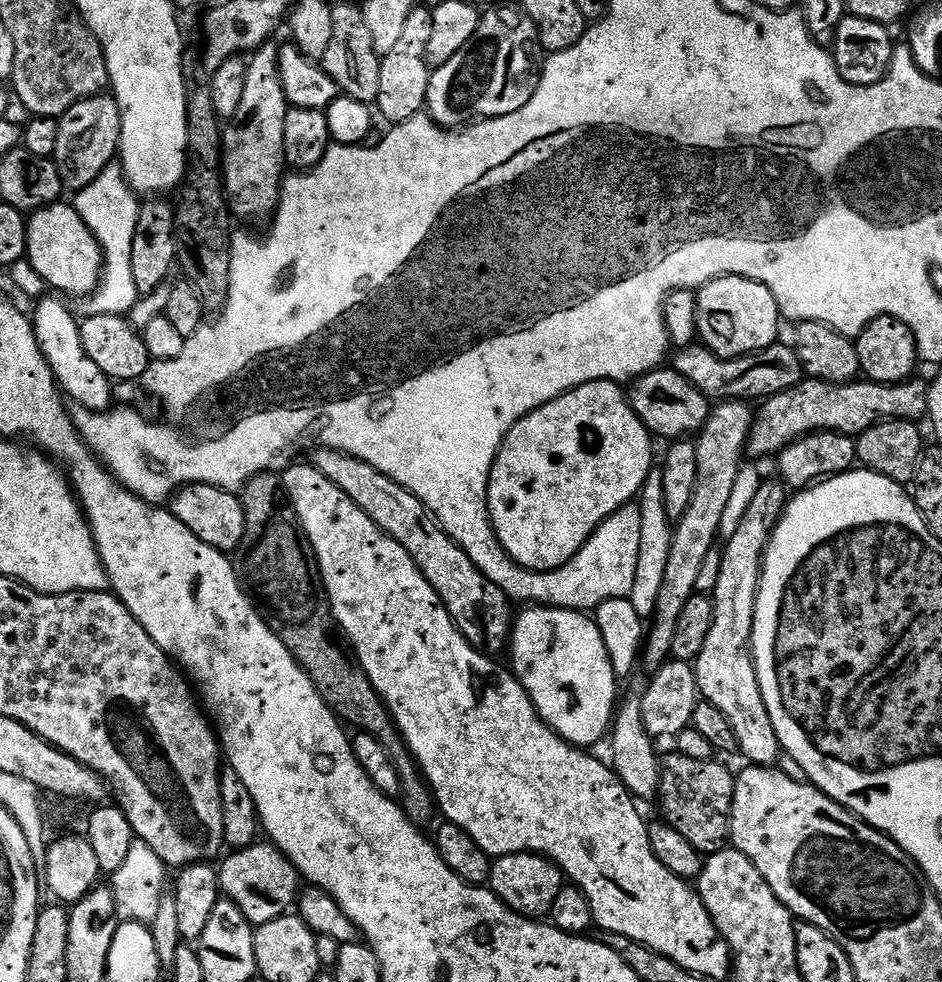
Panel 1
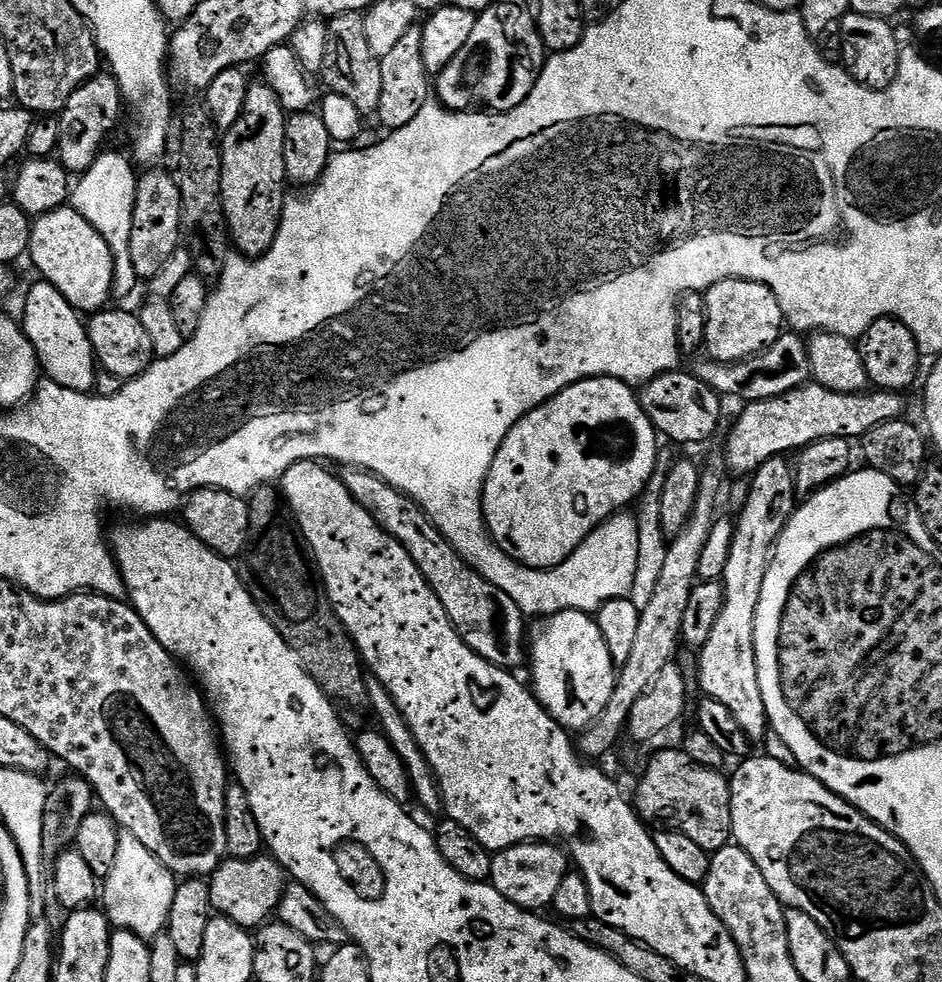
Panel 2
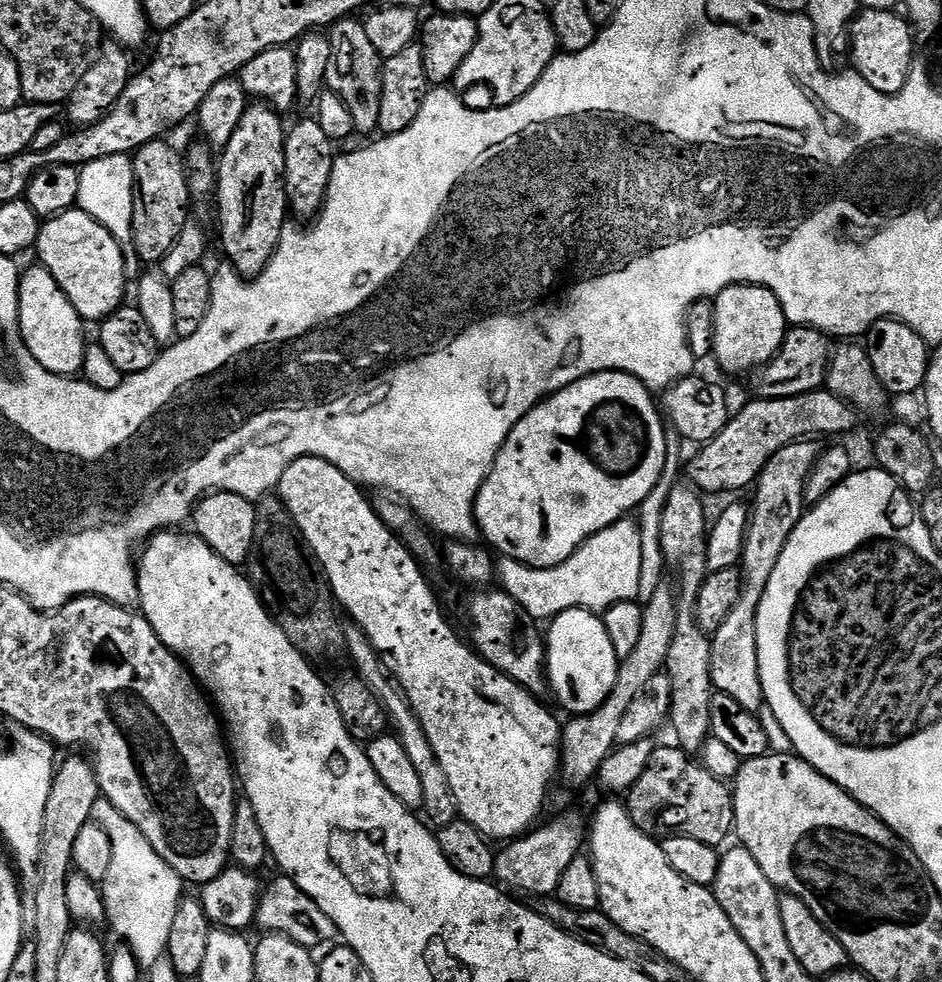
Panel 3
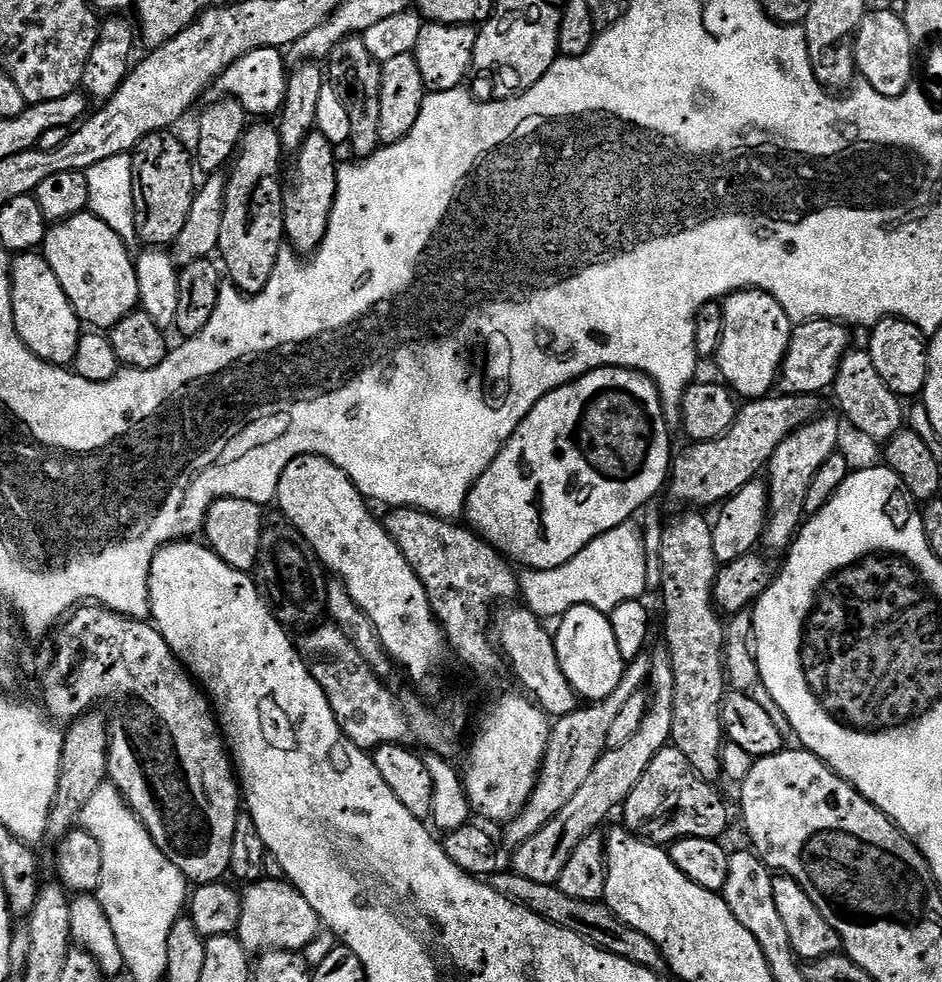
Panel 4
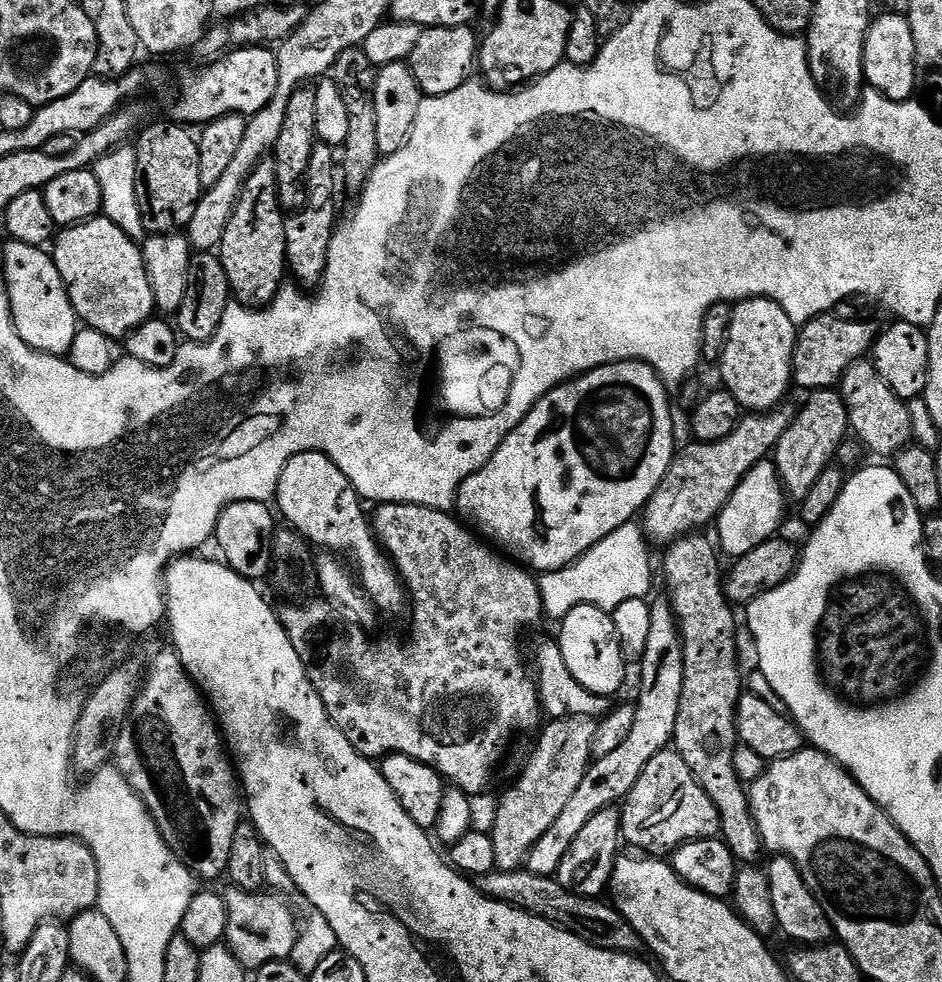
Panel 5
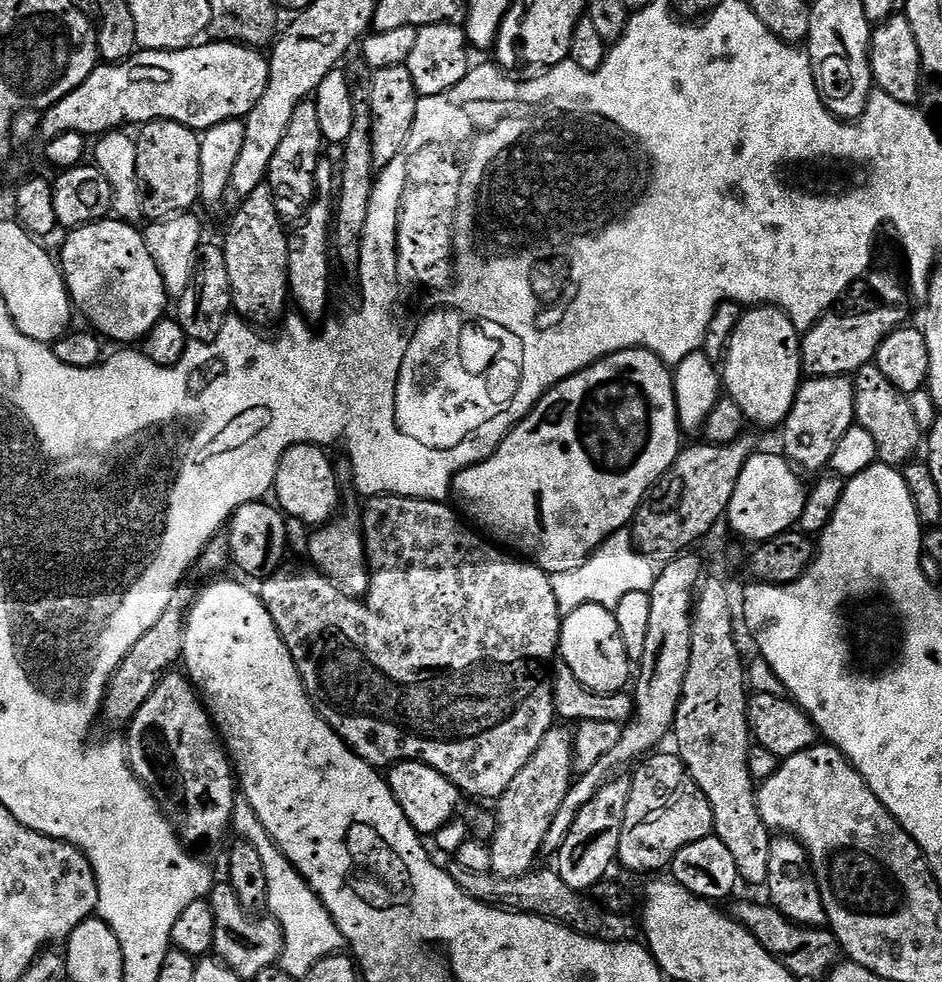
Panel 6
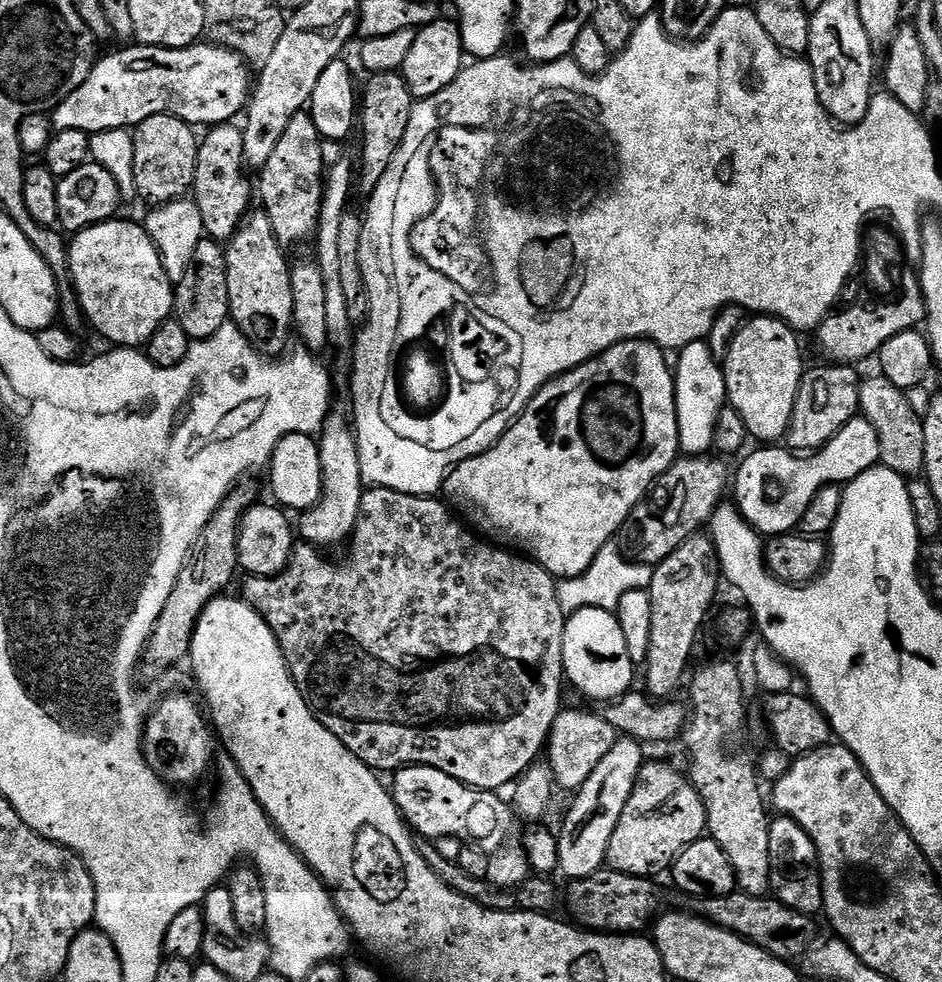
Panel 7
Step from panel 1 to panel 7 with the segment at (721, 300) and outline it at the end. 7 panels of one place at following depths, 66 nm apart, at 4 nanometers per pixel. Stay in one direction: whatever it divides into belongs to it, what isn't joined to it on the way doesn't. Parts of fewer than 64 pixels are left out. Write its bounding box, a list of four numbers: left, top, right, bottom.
[722,314,806,442]

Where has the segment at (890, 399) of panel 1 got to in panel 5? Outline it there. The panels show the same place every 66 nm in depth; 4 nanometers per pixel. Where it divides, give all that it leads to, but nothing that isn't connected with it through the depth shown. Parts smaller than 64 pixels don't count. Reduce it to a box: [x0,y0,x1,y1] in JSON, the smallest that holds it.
[642,403,798,546]

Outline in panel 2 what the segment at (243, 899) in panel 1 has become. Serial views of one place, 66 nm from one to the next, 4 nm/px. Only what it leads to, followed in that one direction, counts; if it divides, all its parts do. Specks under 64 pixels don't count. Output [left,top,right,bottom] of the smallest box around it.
[208,854,286,930]

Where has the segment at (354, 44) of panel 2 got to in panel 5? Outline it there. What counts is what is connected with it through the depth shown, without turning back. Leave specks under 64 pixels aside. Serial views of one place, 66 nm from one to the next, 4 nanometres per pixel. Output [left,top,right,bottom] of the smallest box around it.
[330,47,382,193]

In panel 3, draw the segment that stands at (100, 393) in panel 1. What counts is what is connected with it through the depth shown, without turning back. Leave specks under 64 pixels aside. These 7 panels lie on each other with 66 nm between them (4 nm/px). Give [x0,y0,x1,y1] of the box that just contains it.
[20,266,85,377]

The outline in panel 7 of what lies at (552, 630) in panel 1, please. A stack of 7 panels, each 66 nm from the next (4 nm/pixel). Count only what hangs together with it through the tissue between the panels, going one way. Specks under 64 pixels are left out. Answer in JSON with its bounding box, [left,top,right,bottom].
[564,608,634,702]

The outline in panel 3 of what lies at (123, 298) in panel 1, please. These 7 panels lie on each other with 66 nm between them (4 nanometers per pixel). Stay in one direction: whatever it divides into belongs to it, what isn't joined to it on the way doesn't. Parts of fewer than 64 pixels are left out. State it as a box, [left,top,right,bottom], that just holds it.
[76,156,142,274]

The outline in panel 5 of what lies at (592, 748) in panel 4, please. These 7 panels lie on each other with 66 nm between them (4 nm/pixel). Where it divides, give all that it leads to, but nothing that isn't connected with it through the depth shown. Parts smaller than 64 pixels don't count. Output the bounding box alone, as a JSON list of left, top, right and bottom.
[490,718,596,872]

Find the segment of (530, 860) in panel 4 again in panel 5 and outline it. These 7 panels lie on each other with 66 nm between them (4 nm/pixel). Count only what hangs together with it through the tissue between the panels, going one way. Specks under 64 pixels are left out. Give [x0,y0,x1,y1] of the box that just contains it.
[526,599,683,877]

